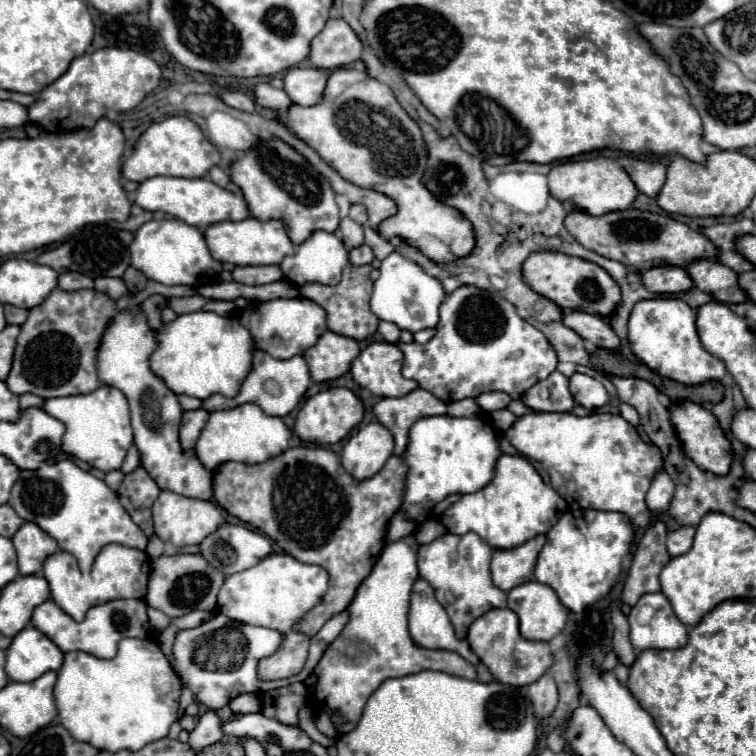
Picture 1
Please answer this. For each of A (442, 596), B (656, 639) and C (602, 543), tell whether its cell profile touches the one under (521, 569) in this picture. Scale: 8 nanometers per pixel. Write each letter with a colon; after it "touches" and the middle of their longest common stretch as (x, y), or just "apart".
A: touches (491, 576)
B: apart
C: touches (538, 555)

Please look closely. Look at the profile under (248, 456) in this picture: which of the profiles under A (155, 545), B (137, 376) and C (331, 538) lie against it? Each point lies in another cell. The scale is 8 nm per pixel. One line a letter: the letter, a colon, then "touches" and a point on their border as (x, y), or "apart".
A: apart
B: touches (200, 461)
C: touches (252, 464)

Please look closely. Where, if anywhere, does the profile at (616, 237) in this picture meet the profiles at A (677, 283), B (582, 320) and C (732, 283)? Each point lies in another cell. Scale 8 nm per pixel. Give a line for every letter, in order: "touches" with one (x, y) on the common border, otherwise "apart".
A: touches (663, 265)
B: apart
C: touches (702, 258)

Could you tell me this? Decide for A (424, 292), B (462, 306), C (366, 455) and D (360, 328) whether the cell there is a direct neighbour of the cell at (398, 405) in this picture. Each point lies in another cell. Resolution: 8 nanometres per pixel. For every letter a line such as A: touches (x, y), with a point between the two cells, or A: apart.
A: apart
B: touches (433, 394)
C: touches (390, 433)
D: apart

